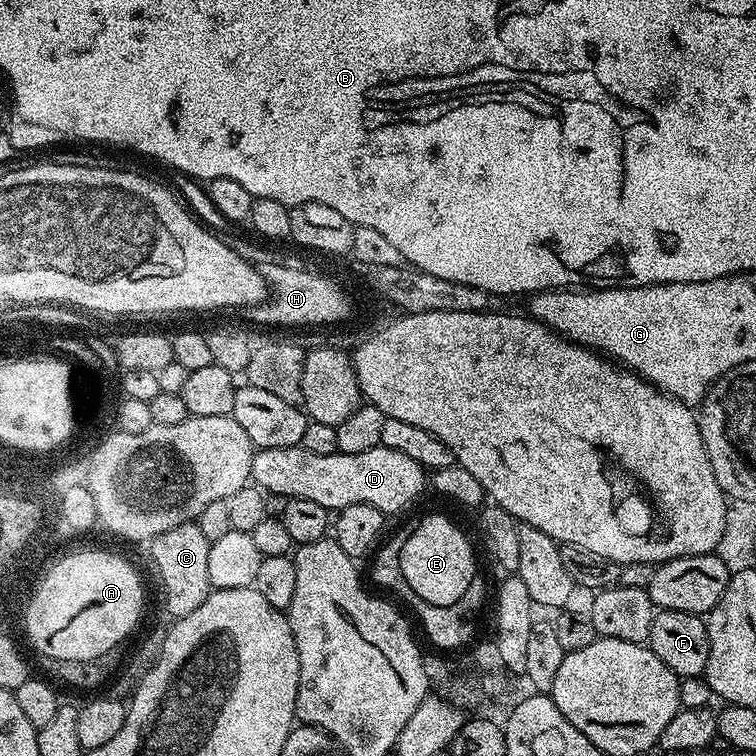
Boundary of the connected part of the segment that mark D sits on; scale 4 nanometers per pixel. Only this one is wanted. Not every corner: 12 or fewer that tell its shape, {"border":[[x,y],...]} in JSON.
{"border":[[383,446],[360,454],[262,448],[250,480],[330,510],[411,509],[426,469]]}

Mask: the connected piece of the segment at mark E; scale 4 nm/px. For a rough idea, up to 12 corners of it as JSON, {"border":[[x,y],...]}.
{"border":[[431,514],[404,549],[405,576],[445,604],[475,557],[450,517]]}

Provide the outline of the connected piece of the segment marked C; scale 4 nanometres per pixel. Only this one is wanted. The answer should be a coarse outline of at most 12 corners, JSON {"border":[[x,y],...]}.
{"border":[[199,523],[150,542],[172,618],[214,590]]}

